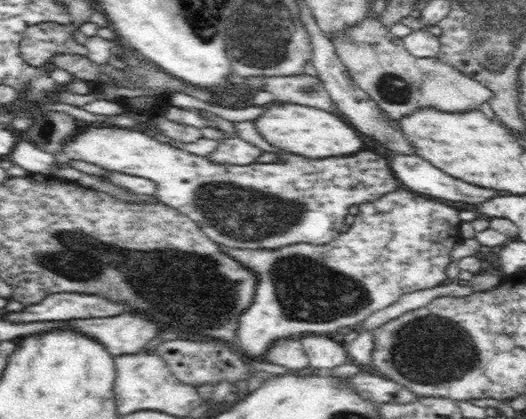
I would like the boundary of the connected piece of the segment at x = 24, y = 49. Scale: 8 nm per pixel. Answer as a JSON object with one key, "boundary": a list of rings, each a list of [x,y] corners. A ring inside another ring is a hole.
{"boundary":[[[41,22],[28,26],[23,32],[18,49],[24,62],[32,66],[42,66],[58,54],[87,56],[88,49],[72,39],[72,24]]]}

